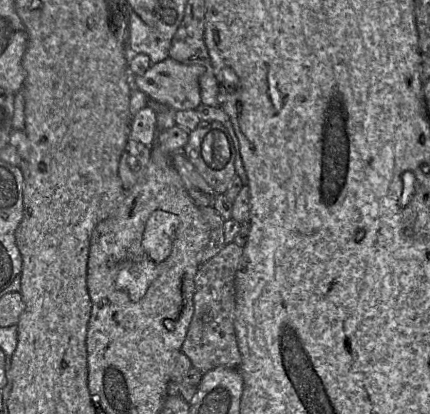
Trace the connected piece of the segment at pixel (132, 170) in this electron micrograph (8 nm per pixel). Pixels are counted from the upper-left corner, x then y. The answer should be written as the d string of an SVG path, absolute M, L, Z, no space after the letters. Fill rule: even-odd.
M129 139L121 155L118 167L122 186L130 190L144 175L150 160L151 147L139 141Z

